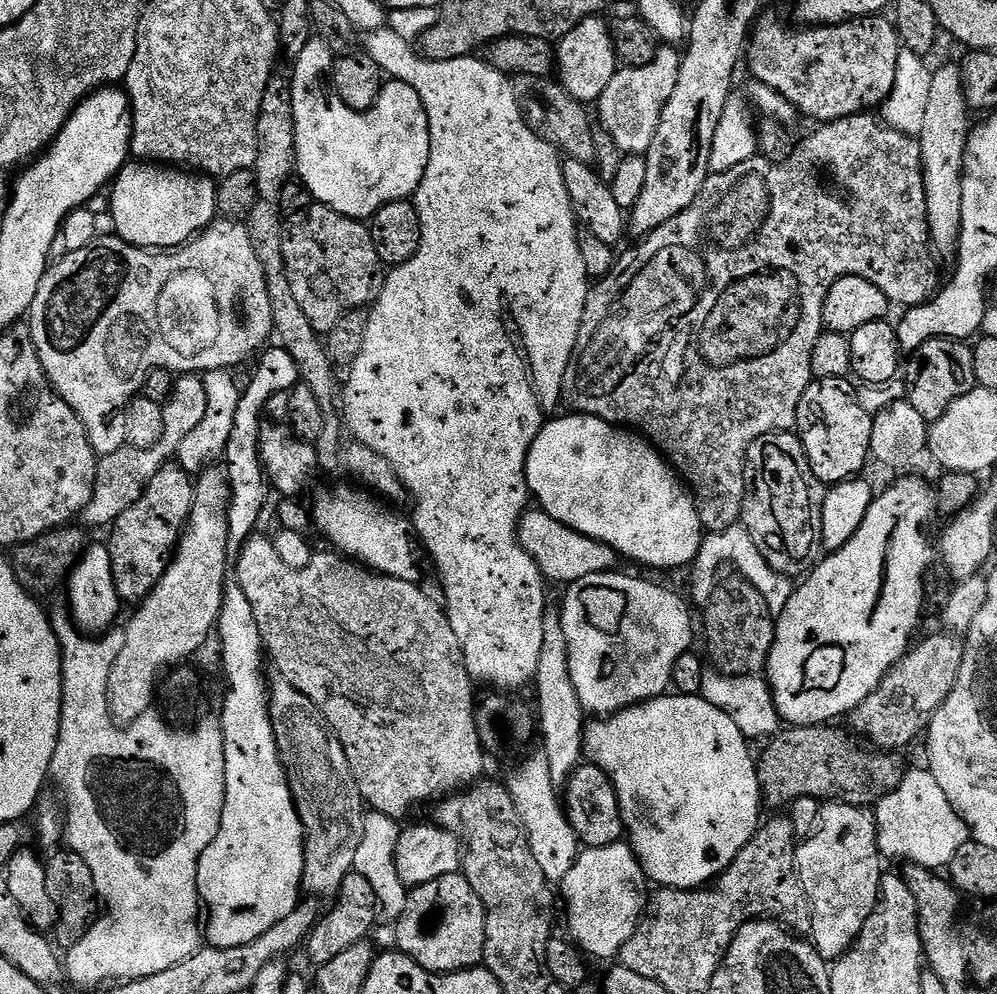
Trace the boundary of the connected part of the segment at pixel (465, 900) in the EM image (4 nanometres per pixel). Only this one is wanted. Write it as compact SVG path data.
M463 874L434 878L434 882L426 882L422 886L408 892L405 910L394 924L399 951L427 972L447 974L463 972L466 968L475 968L484 958L484 907L474 894L470 882Z

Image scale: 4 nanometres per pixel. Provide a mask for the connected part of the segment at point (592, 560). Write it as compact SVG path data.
M539 510L525 511L520 517L518 539L526 554L530 554L540 568L545 581L557 580L561 586L572 584L578 578L586 578L586 574L610 572L617 567L618 557L613 548L570 530L562 522L550 518L550 514Z

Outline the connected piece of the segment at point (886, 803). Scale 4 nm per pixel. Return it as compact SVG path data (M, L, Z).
M923 767L905 771L904 780L886 798L882 798L874 808L874 821L876 827L876 842L881 857L904 858L906 862L929 870L942 870L953 860L954 854L962 850L962 846L970 839L968 827L964 825L963 818L954 810L950 798L942 791L942 786L933 778L931 772Z

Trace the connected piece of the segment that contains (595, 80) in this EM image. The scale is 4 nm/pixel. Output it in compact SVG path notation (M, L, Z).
M586 18L586 22L574 26L570 34L558 41L558 80L578 103L595 105L606 86L610 86L610 82L616 77L617 71L618 61L616 48L612 45L612 30L609 21L604 21L604 18Z

